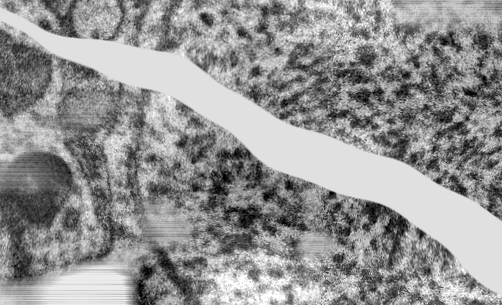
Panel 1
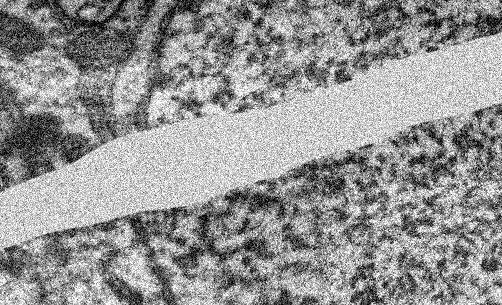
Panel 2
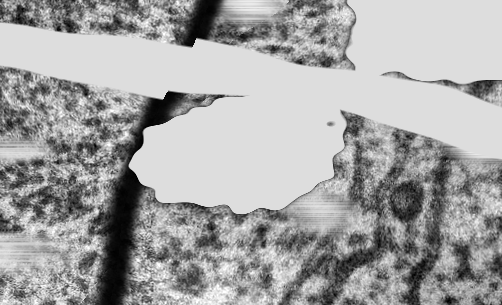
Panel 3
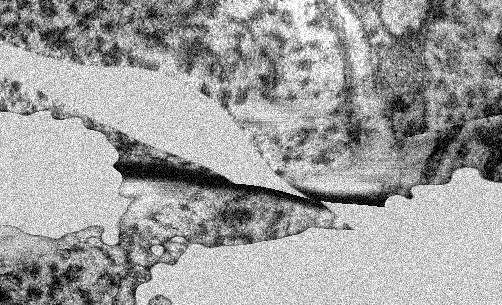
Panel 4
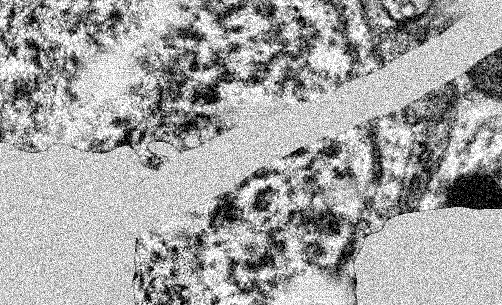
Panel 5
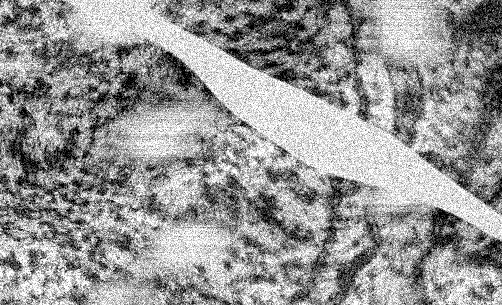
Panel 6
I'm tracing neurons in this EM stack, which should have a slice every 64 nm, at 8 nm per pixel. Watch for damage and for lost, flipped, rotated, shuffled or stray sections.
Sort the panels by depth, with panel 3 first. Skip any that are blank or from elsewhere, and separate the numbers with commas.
3, 4, 6, 2, 5, 1

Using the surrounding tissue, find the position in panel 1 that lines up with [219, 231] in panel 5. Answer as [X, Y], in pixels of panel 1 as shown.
[295, 236]

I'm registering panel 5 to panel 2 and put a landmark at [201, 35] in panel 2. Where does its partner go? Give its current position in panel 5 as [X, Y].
[312, 36]

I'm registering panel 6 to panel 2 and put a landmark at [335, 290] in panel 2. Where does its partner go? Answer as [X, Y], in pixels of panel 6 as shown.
[165, 300]

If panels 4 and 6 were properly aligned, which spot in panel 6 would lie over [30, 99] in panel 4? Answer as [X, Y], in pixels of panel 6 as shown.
[21, 71]

